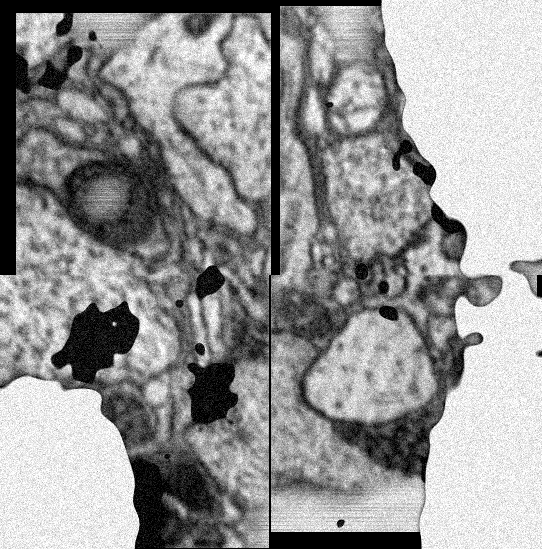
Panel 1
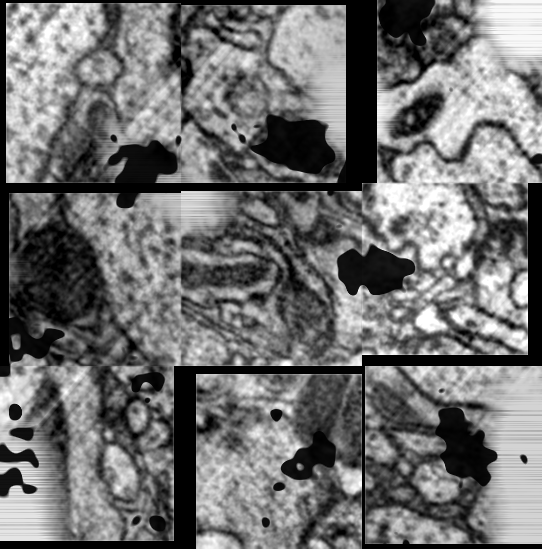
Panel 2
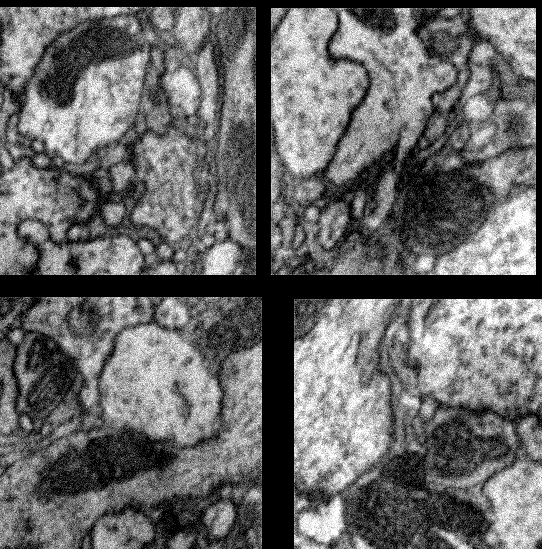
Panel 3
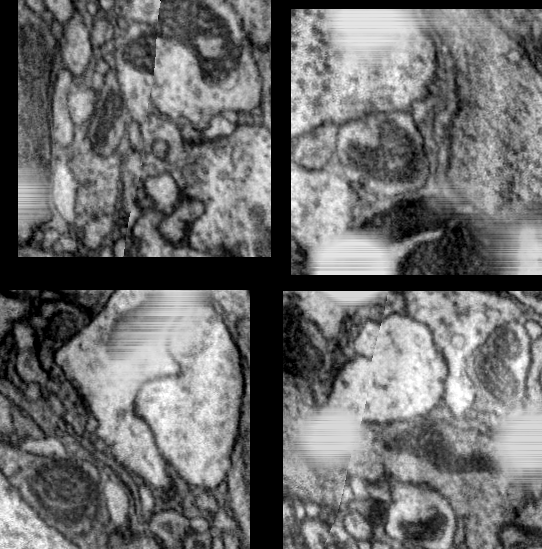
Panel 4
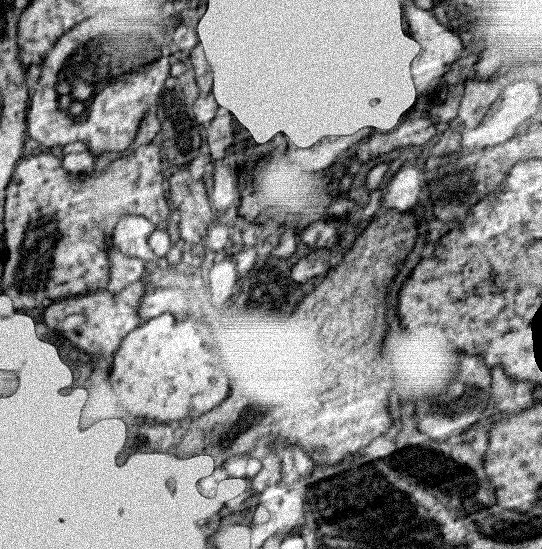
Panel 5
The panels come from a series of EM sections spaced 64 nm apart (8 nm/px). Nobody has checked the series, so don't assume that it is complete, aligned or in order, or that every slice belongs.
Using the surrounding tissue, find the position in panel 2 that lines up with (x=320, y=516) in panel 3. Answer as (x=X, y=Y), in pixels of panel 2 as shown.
(x=337, y=497)

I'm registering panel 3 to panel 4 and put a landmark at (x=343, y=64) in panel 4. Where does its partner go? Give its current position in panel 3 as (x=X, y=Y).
(x=507, y=352)

